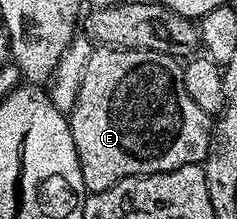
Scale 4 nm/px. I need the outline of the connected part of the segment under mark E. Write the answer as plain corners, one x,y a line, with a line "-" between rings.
99,45
92,48
89,55
89,67
85,67
85,79
81,79
81,91
77,91
77,103
69,114
73,143
76,144
77,159
80,160
81,175
88,194
100,193
113,187
127,177
147,177
150,173
168,173
177,167
198,165
207,159
207,149
211,145
213,121
208,113
201,111
197,103
193,103
193,95
183,82
183,65
172,54
158,53
152,49
113,49
109,45

